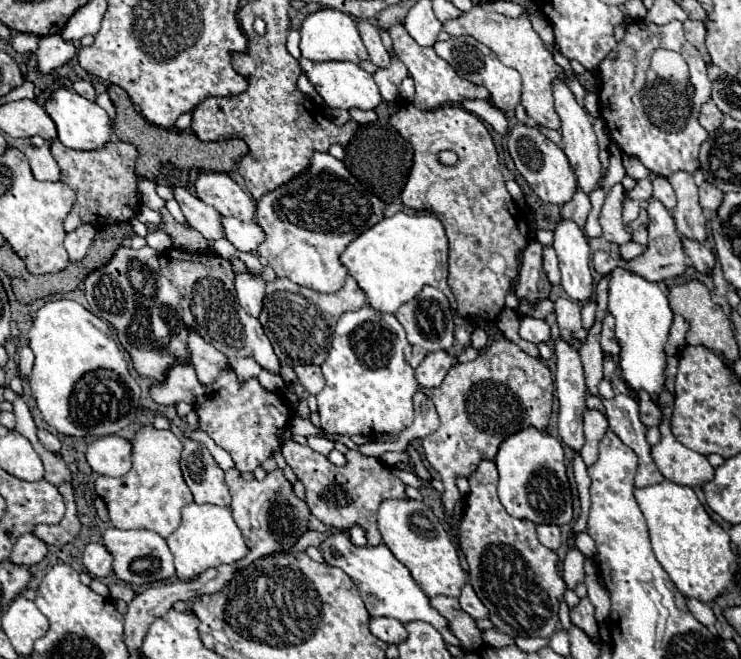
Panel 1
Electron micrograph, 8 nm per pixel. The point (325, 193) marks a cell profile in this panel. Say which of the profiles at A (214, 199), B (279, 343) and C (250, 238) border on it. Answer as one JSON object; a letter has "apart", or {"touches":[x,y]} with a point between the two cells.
{"A":{"touches":[255,210]},"B":{"touches":[311,287]},"C":{"touches":[262,233]}}

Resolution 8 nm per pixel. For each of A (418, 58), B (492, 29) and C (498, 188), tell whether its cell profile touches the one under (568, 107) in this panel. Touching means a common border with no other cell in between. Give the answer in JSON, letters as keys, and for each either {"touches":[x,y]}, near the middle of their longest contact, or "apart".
{"A":"apart","B":{"touches":[554,101]},"C":"apart"}

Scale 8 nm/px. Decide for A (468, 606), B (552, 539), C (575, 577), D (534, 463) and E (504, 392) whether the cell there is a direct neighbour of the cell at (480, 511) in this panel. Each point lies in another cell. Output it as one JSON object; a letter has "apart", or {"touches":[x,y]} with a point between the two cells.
{"A":{"touches":[478,598]},"B":{"touches":[541,542]},"C":{"touches":[562,576]},"D":{"touches":[501,502]},"E":{"touches":[478,463]}}

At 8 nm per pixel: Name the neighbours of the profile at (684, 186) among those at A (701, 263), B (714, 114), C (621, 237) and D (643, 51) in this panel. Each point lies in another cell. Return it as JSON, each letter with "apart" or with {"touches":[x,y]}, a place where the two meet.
{"A":{"touches":[692,239]},"B":"apart","C":"apart","D":{"touches":[680,169]}}

